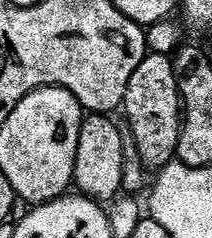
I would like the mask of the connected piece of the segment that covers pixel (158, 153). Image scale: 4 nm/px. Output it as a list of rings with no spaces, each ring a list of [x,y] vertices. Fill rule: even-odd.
[[[149,54],[140,63],[135,74],[131,75],[127,86],[123,113],[129,118],[129,126],[133,130],[131,144],[145,160],[156,166],[174,163],[178,159],[177,147],[183,121],[183,103],[180,82],[173,69],[173,61],[169,56]]]

